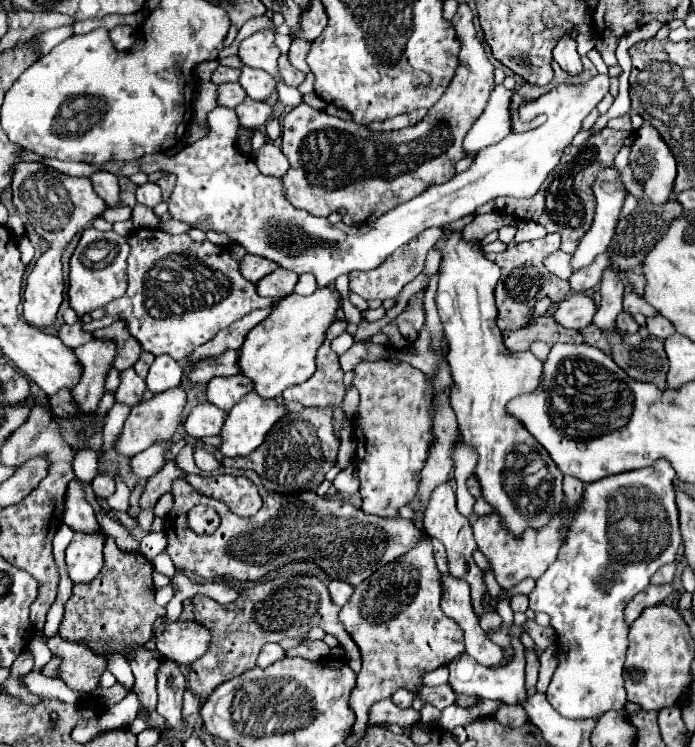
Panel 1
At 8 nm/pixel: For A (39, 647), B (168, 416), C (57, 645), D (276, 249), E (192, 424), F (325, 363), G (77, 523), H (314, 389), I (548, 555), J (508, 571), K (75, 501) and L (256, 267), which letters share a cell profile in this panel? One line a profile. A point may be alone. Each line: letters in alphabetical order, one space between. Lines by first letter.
A
B
C
D
E
F H
G K
I J
L

